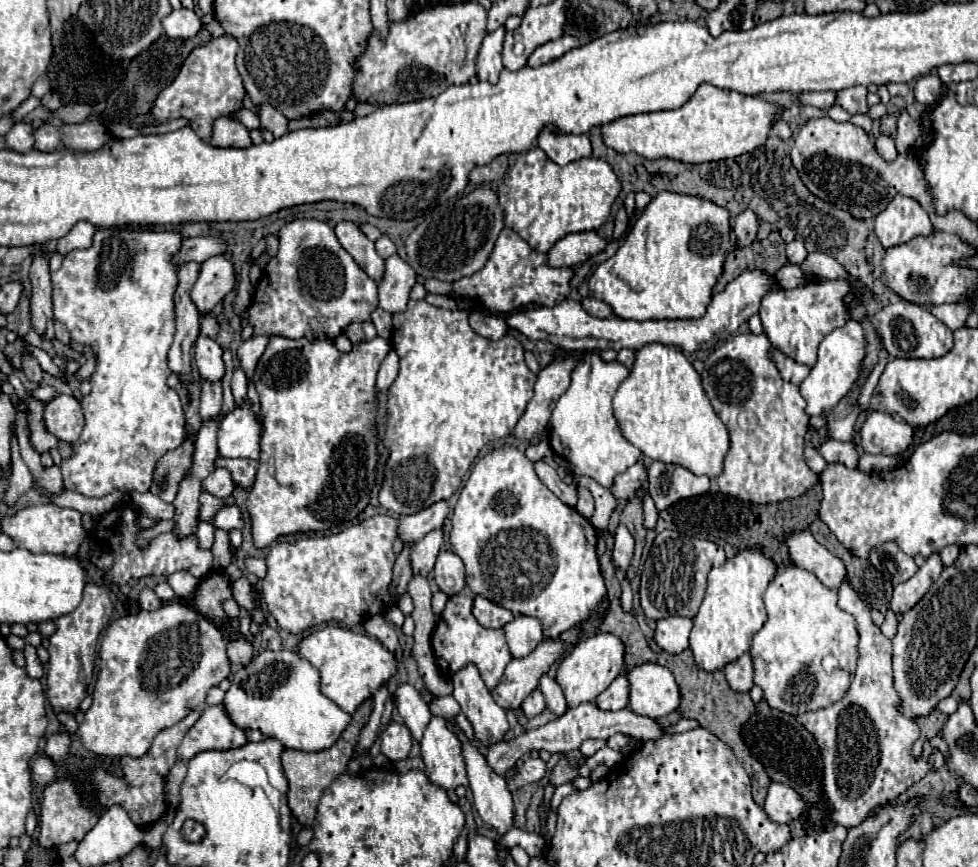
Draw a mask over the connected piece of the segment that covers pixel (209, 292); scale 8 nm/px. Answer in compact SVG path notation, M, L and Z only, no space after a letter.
M212 256L202 264L190 298L196 308L202 310L200 314L204 314L204 310L212 310L234 288L234 284L236 276L232 264L224 256Z

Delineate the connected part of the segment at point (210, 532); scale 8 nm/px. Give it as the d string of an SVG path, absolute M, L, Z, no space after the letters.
M198 524L196 536L198 536L200 548L212 548L212 542L214 542L214 528L212 528L212 524Z

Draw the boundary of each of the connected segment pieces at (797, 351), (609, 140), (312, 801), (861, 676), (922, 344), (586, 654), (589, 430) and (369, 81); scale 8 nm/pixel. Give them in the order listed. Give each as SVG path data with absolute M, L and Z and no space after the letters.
M816 280L802 288L794 290L780 288L776 292L766 294L762 298L760 318L770 344L784 352L788 358L812 368L816 364L816 352L822 338L848 320L846 306L842 300L850 292L854 290L846 280Z
M700 84L696 94L678 110L634 114L604 124L604 144L618 154L636 152L648 160L672 158L690 164L736 158L764 146L772 122L778 118L778 106L734 90L722 90L712 84Z
M368 698L366 702L362 702L358 706L358 710L352 714L352 722L346 726L346 730L336 740L336 744L322 750L322 752L302 752L302 750L284 750L282 752L282 770L284 770L284 776L288 778L288 784L290 784L290 788L288 788L288 806L290 806L292 814L298 818L298 822L302 826L312 826L314 824L318 800L320 800L322 792L346 770L346 764L350 762L350 758L354 754L354 746L358 742L360 730L368 722L370 712L372 712L372 698Z
M842 582L840 588L838 588L838 606L842 610L846 610L848 614L852 614L854 620L856 620L856 626L858 626L860 642L858 642L858 670L856 670L856 676L850 684L850 690L846 692L846 696L840 702L836 702L828 708L822 708L818 712L806 712L806 714L796 716L796 718L808 732L814 734L816 744L822 752L822 758L824 758L824 798L832 806L830 820L832 820L832 824L842 824L842 826L850 828L850 826L860 824L874 808L896 800L904 790L908 790L926 772L929 772L928 756L935 749L930 745L929 740L926 740L919 759L912 760L912 744L920 736L920 730L918 730L916 720L902 716L896 708L900 698L898 698L898 694L894 690L894 684L892 684L892 660L890 660L892 642L872 622L868 604L864 604L858 598L858 594L852 590L852 586L848 582Z
M904 300L890 304L872 316L872 324L880 332L882 342L892 358L940 358L952 348L952 330L918 304Z
M598 632L596 636L578 642L558 664L556 682L564 690L568 708L574 708L582 702L594 702L600 692L608 688L608 684L622 672L624 666L624 644L606 632Z
M586 352L582 362L578 362L576 370L572 372L570 388L558 400L550 418L552 450L566 462L570 462L576 474L590 476L604 488L610 488L614 476L626 472L642 456L636 446L622 438L618 422L612 414L612 398L626 376L628 370L620 362L604 362L600 354Z
M472 2L428 4L402 22L388 20L386 38L380 40L372 30L362 56L354 60L352 96L358 102L386 106L438 96L452 84L466 84L476 76L476 54L484 34L486 10Z

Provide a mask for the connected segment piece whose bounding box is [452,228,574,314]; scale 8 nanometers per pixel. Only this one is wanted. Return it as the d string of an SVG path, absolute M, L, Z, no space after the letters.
M504 228L484 268L474 272L474 276L464 276L462 280L452 282L452 292L456 298L478 298L480 304L492 314L508 314L526 306L556 306L568 296L574 270L566 266L552 268L546 260L546 254L532 250L514 230Z

